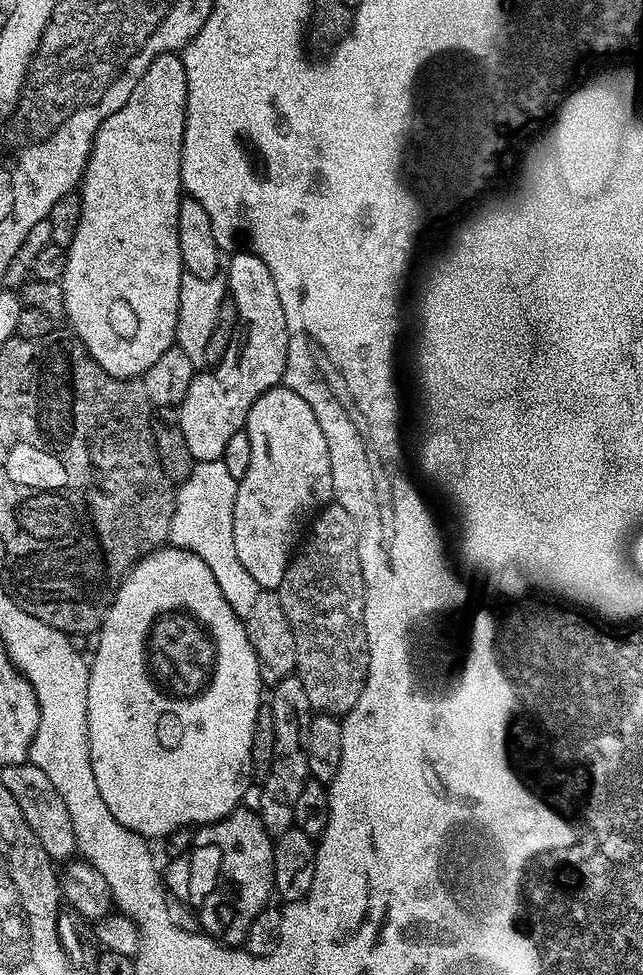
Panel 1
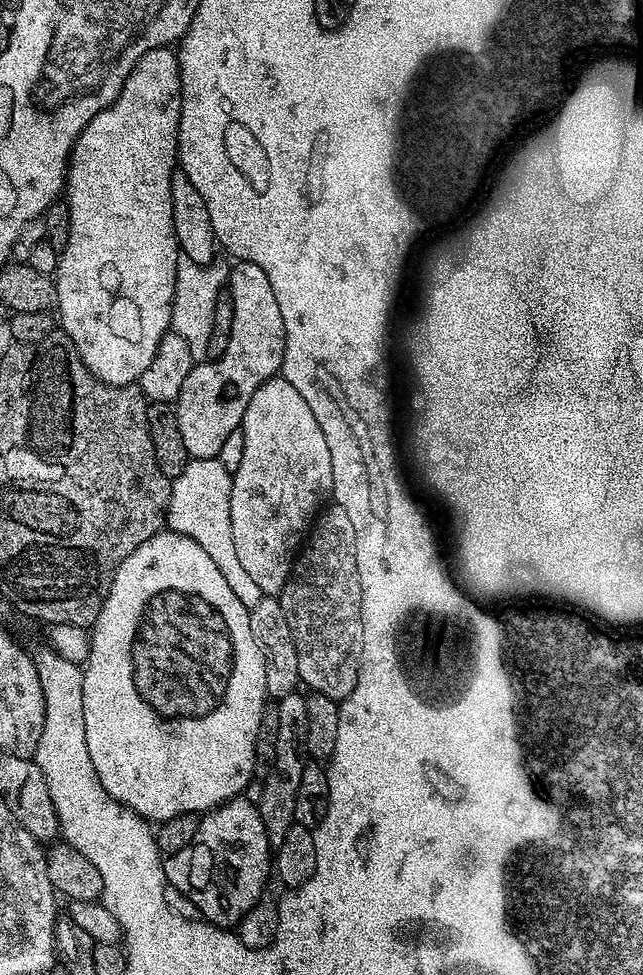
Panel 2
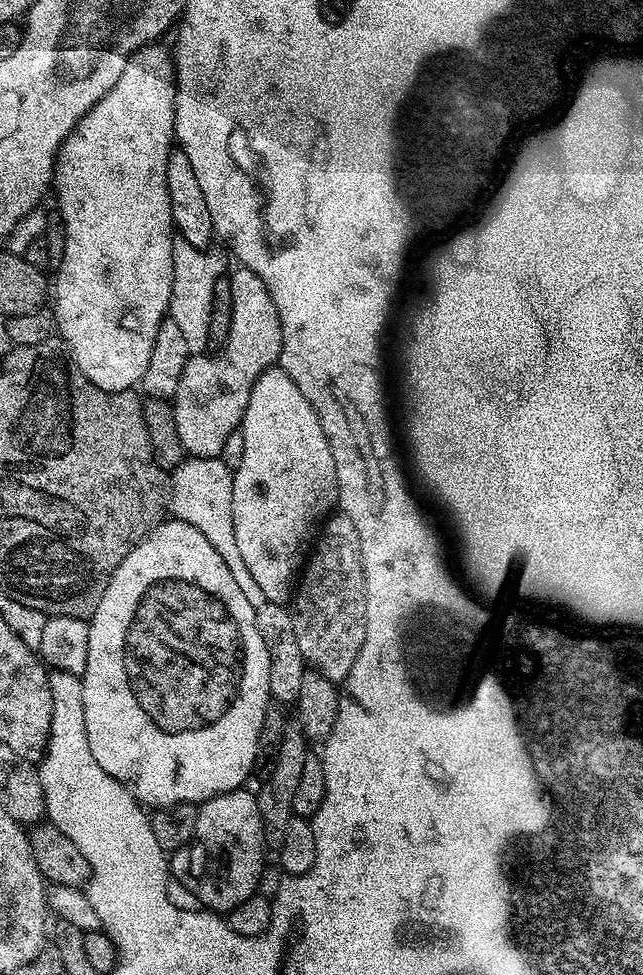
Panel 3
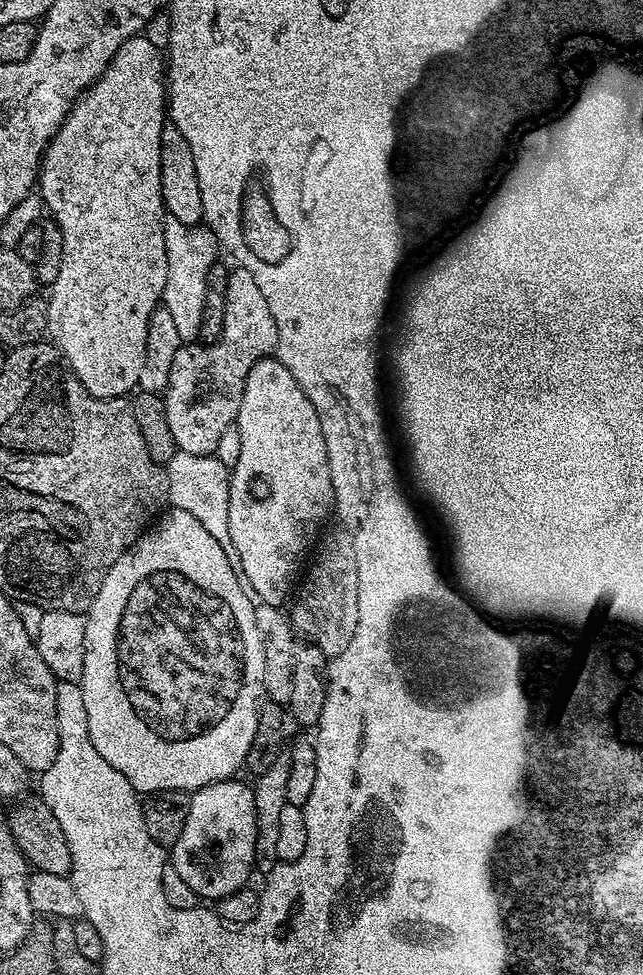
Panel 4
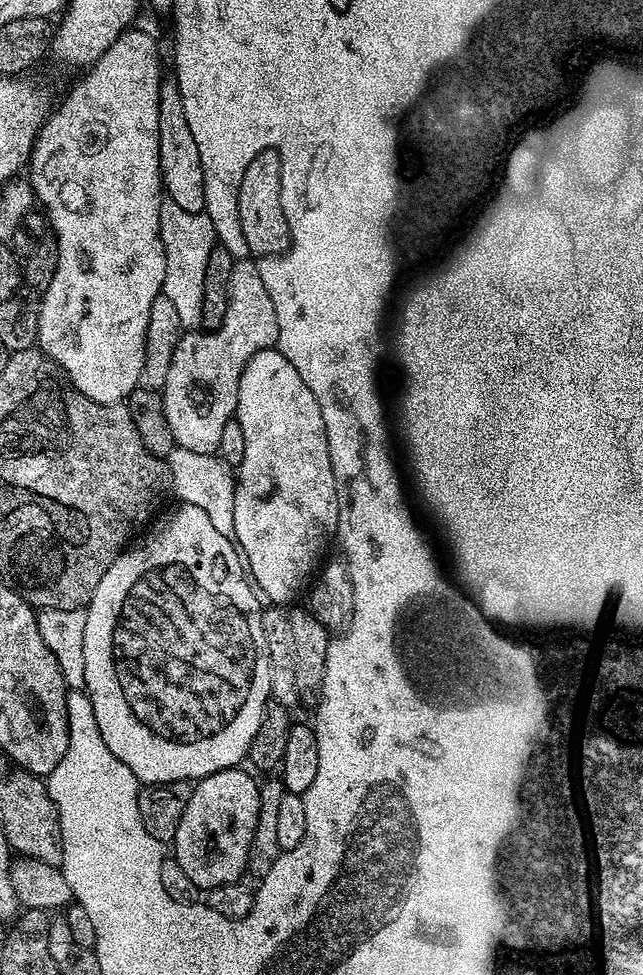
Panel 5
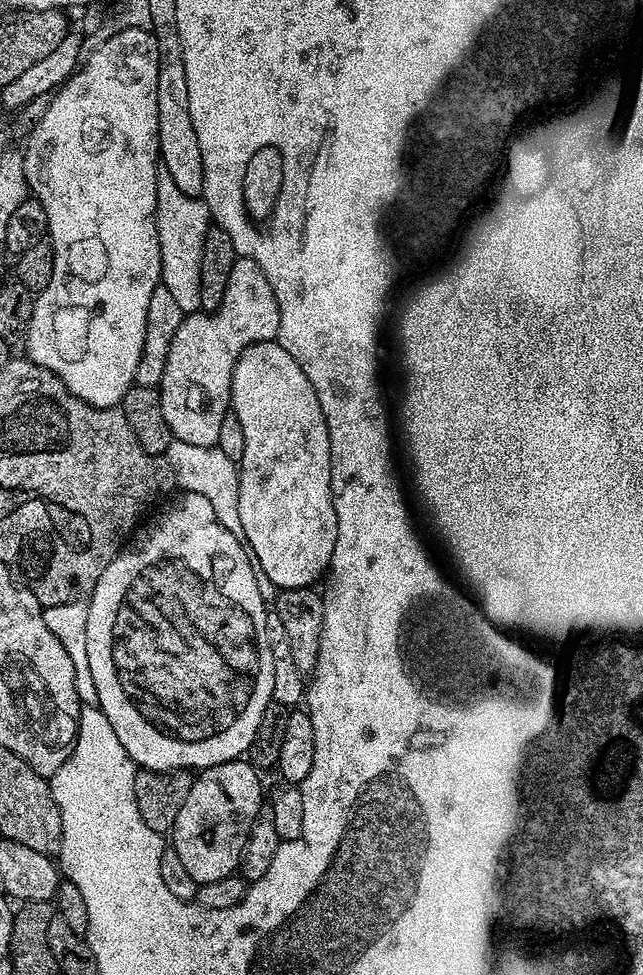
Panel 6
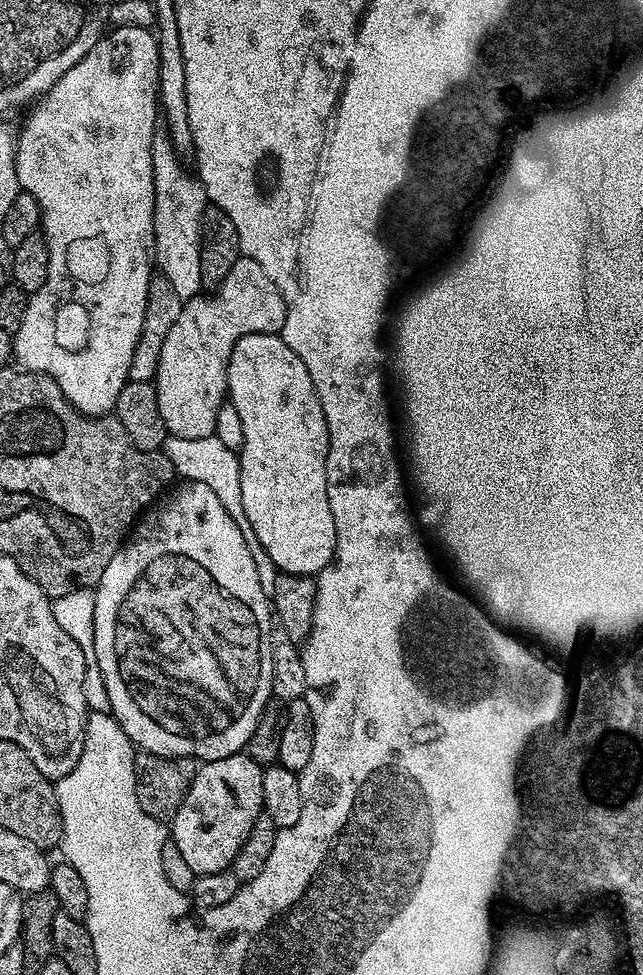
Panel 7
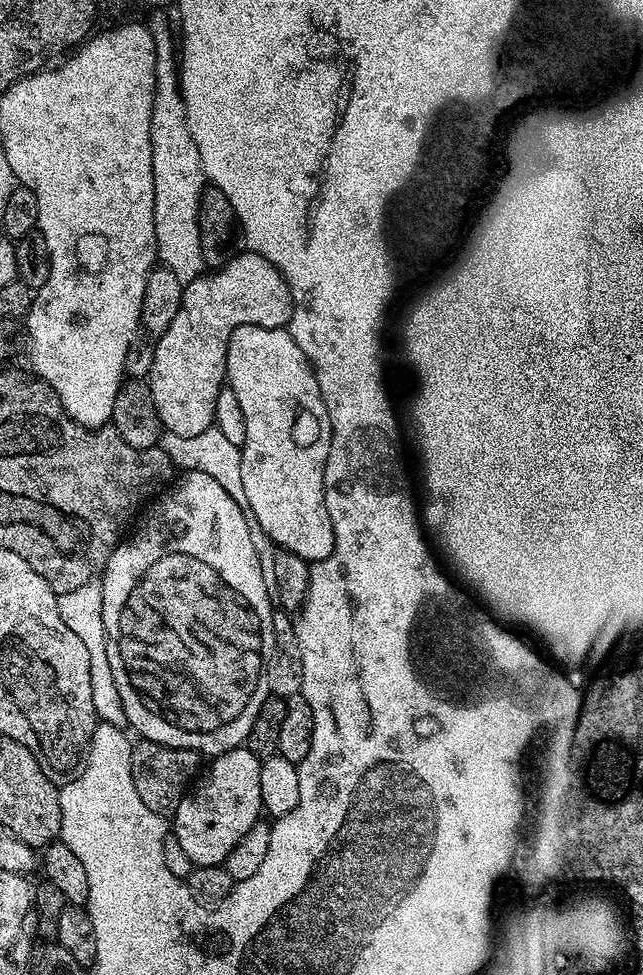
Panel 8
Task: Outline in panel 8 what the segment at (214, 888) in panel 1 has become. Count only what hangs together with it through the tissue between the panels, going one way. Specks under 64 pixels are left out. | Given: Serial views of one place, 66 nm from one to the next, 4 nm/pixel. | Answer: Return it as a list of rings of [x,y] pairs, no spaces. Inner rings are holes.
[[[247,746],[232,748],[221,756],[215,757],[209,763],[212,765],[209,766],[208,773],[206,773],[206,768],[195,787],[182,798],[182,802],[171,817],[170,832],[171,835],[178,838],[182,851],[186,854],[186,858],[190,858],[193,866],[201,868],[215,864],[223,865],[224,859],[230,854],[230,850],[234,850],[234,846],[238,846],[238,842],[246,835],[246,830],[250,830],[250,826],[254,826],[261,819],[262,789],[258,787],[260,762],[261,757],[253,754]]]

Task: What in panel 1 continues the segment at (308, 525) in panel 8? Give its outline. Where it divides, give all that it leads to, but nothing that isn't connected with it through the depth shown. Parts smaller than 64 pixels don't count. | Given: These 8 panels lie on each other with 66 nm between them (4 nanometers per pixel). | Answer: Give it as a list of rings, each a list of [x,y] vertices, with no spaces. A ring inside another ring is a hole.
[[[287,386],[266,390],[266,394],[257,398],[254,406],[250,406],[246,431],[250,438],[250,470],[246,470],[237,486],[234,554],[238,554],[242,572],[257,584],[257,589],[276,590],[306,525],[333,499],[330,450],[326,446],[326,434],[322,434],[322,426],[318,426],[318,418],[314,418],[314,410],[310,410],[306,398],[294,394]]]

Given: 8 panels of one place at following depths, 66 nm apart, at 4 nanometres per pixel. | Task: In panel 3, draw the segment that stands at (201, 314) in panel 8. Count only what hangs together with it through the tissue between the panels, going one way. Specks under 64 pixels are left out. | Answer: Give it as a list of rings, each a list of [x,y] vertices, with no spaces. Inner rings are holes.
[[[243,266],[231,273],[232,321],[228,335],[228,347],[223,354],[192,354],[182,370],[182,378],[178,382],[178,390],[171,401],[174,422],[178,426],[178,438],[182,438],[182,446],[189,457],[210,459],[219,457],[222,446],[226,446],[226,438],[237,431],[244,423],[246,406],[250,402],[250,390],[254,390],[254,382],[265,370],[273,367],[280,359],[282,350],[282,326],[278,318],[278,310],[270,298],[270,290],[266,290],[266,282],[254,274],[254,270]]]

